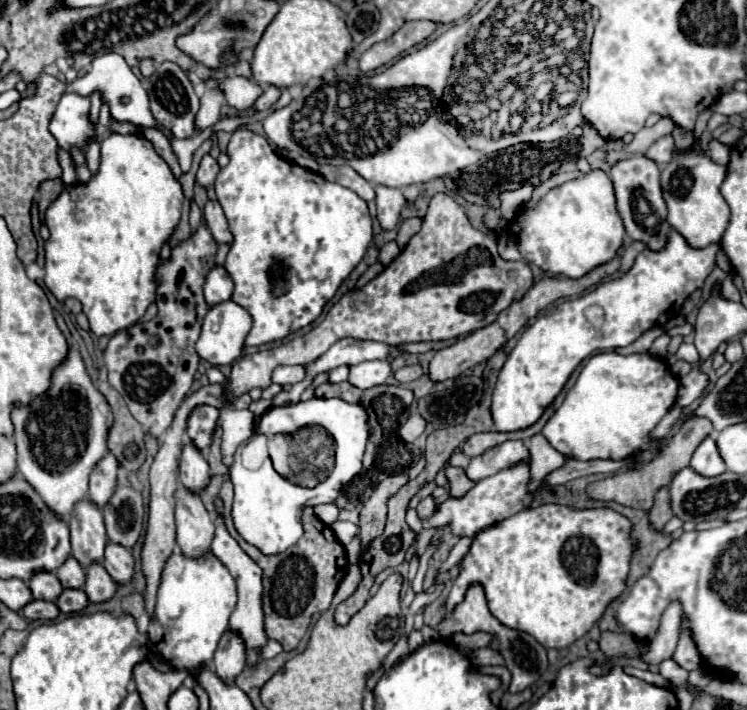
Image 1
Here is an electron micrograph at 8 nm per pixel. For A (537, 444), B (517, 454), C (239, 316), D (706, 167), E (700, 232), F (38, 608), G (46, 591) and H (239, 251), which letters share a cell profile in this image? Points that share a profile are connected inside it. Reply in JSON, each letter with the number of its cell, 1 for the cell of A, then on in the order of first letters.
{"A":1,"B":2,"C":3,"D":4,"E":4,"F":5,"G":6,"H":7}

